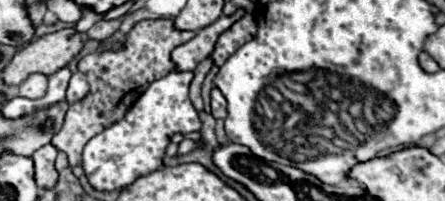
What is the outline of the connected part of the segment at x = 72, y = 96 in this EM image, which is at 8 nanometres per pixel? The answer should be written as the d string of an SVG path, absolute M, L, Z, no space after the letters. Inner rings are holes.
M80 71L72 73L70 83L68 83L68 91L66 91L66 101L68 103L76 103L80 99L84 99L88 95L88 81L86 75L82 75Z

